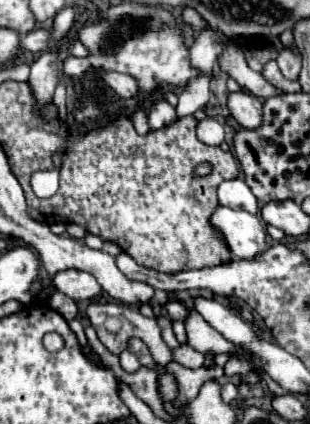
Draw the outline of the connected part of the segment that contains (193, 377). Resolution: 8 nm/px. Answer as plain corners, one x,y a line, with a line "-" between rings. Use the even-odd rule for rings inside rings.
172,361
170,365
166,365
162,369
166,373
170,373
174,377
176,385
178,385
178,397
174,399
176,407
182,407
182,405
190,403
198,395
202,383
208,381
208,375
210,375
210,371
206,371
204,367
188,369
188,367
184,367
184,365
176,363
176,361

